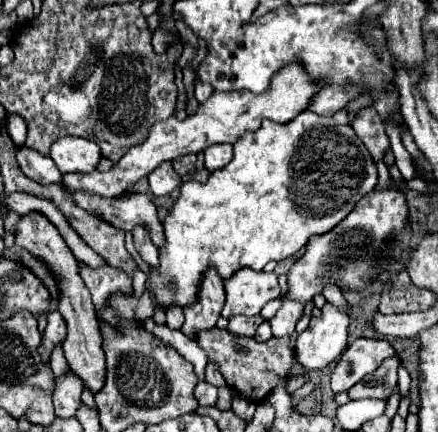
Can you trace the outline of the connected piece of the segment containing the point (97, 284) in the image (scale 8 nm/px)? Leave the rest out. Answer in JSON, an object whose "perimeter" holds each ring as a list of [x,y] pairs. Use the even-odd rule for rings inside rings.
{"perimeter":[[[100,265],[100,267],[82,267],[80,277],[84,285],[88,287],[94,307],[104,311],[106,301],[118,293],[118,291],[132,291],[132,277],[124,273],[122,269],[114,269],[110,265]]]}

